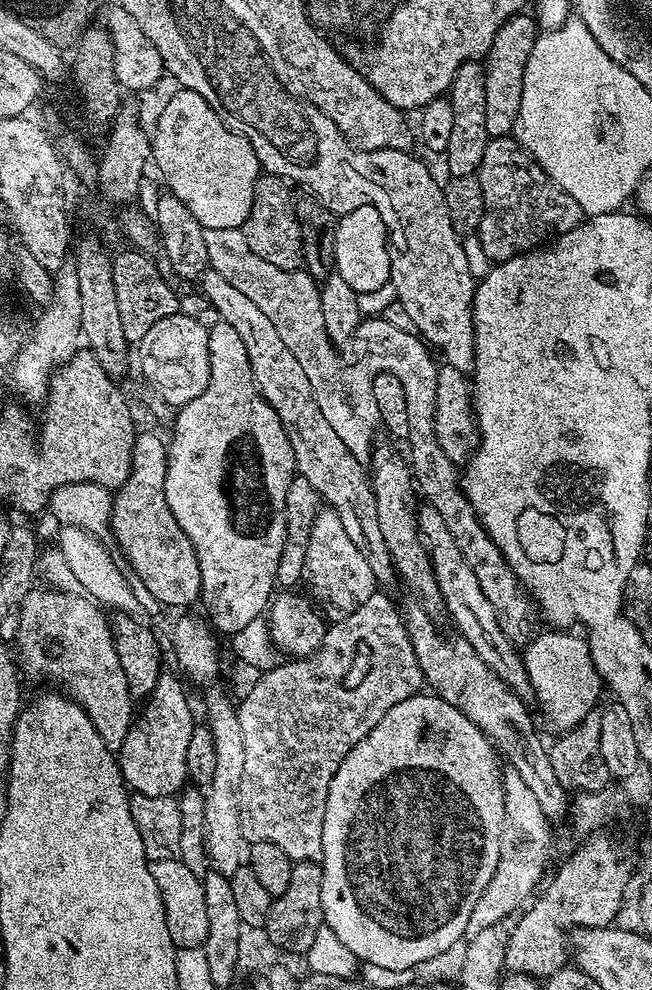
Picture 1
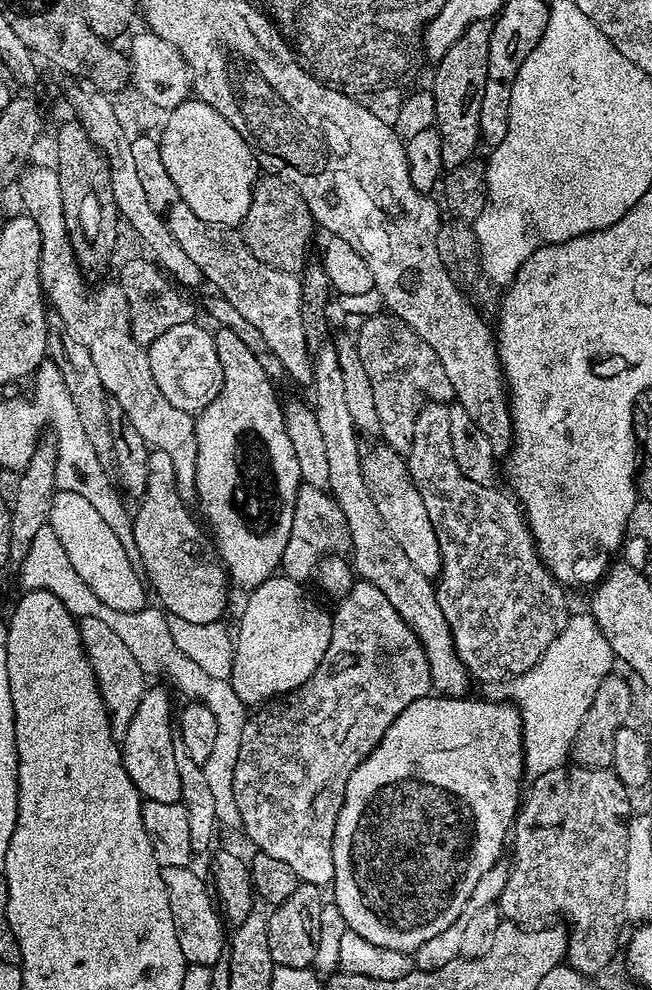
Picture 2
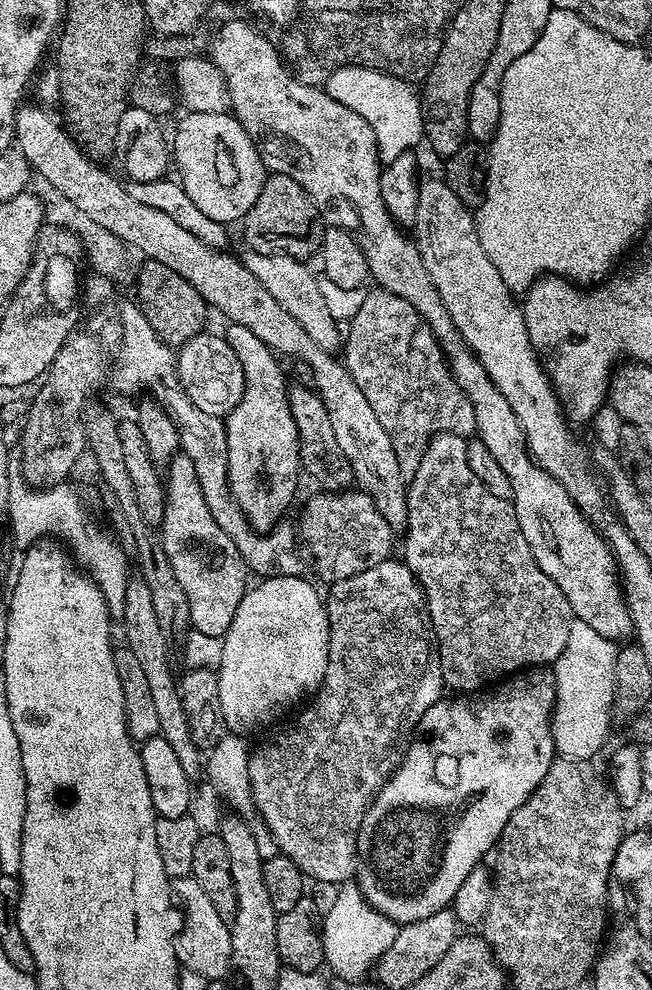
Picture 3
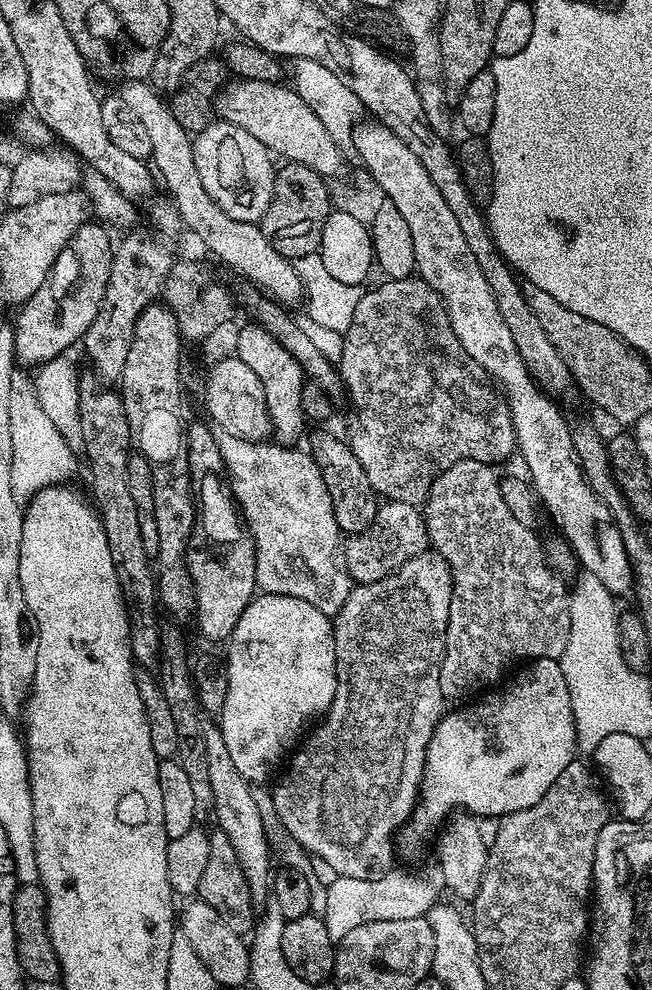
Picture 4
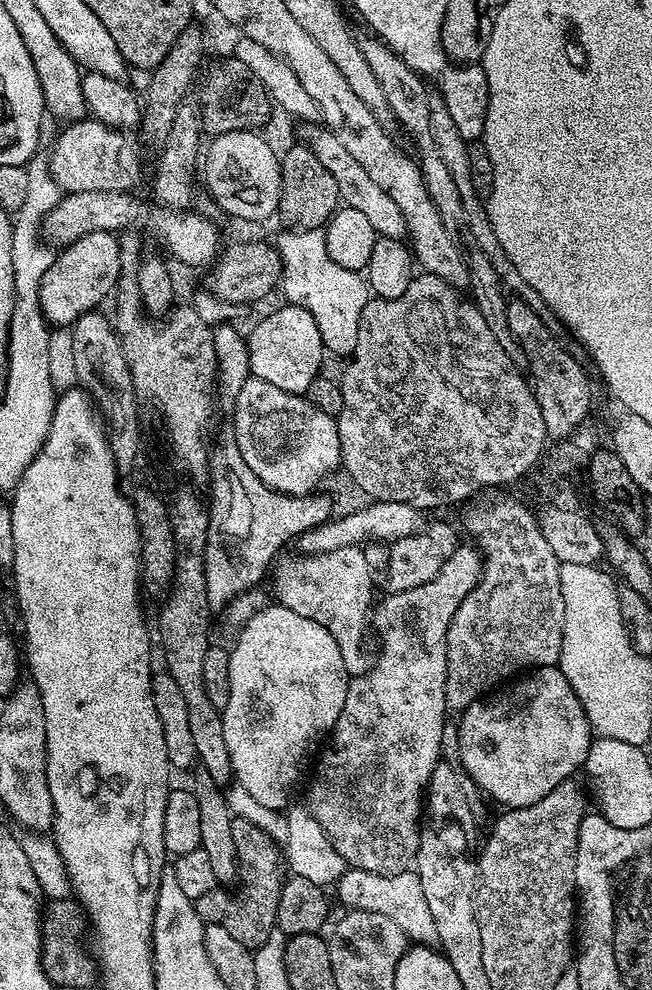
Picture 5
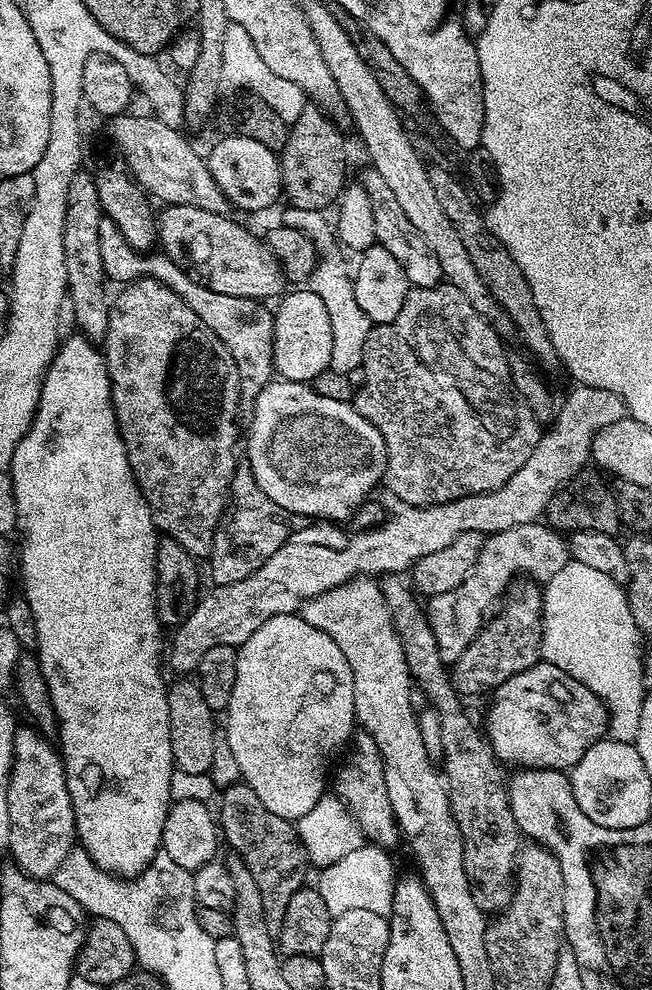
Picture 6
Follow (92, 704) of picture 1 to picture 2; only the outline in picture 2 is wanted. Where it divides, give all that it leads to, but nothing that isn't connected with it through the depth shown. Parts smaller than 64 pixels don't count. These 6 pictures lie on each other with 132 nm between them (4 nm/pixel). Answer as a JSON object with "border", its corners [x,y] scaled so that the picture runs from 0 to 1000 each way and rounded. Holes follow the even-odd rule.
{"border":[[[126,623],[120,626],[120,633],[123,652],[129,654],[129,659],[135,663],[147,692],[156,701],[156,709],[166,718],[172,744],[181,749],[189,748],[193,737],[212,717],[212,709],[218,709],[218,701],[224,697],[222,679],[213,673],[210,666],[199,661],[192,649],[155,625]]]}

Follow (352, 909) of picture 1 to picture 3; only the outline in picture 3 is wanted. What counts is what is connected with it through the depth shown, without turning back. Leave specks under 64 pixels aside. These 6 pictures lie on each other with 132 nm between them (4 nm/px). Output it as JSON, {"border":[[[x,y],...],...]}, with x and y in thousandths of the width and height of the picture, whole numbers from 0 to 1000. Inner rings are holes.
{"border":[[[833,674],[808,676],[802,681],[787,681],[738,698],[730,702],[699,701],[689,705],[678,705],[653,717],[644,726],[641,742],[627,752],[624,760],[620,761],[620,768],[610,773],[607,779],[578,800],[571,813],[561,818],[555,826],[555,834],[546,843],[546,867],[548,875],[543,882],[543,889],[554,899],[560,910],[572,919],[583,921],[607,934],[618,935],[647,931],[650,927],[660,927],[663,923],[672,923],[679,917],[689,916],[702,903],[702,895],[715,891],[721,879],[727,879],[738,872],[742,864],[759,858],[776,830],[782,830],[782,822],[813,806],[819,798],[837,786],[837,778],[844,778],[848,768],[854,767],[850,745],[847,744],[847,718],[853,712],[853,687],[845,678]]]}

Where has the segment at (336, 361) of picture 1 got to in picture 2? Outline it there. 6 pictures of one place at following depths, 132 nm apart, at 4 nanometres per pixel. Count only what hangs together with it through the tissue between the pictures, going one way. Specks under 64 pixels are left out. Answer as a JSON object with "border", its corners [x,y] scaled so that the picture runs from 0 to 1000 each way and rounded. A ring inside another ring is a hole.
{"border":[[[281,204],[258,211],[255,223],[261,236],[267,236],[267,244],[273,244],[273,248],[279,248],[279,253],[285,253],[285,258],[302,267],[304,273],[310,273],[314,284],[321,288],[325,286],[339,300],[350,302],[373,320],[380,321],[406,338],[414,353],[429,360],[437,377],[454,384],[477,385],[482,370],[469,349],[468,329],[460,312],[462,280],[446,275],[420,273],[396,265],[396,261],[383,257],[383,253],[374,246],[373,237],[362,230],[339,230],[336,226],[310,224],[310,220],[304,220],[304,216],[298,216],[291,208],[285,208]]]}

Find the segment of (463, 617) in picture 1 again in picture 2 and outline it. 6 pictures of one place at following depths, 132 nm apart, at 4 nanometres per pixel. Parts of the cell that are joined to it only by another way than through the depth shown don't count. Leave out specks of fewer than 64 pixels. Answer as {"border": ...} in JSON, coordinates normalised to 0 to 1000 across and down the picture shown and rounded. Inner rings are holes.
{"border":[[[578,446],[566,457],[552,462],[555,483],[561,487],[561,495],[567,495],[567,503],[574,503],[574,511],[580,511],[580,519],[586,519],[586,527],[592,527],[592,535],[604,539],[610,552],[617,552],[623,564],[629,564],[646,580],[660,584],[675,581],[675,553],[666,539],[666,531],[660,521],[653,519],[653,511],[647,508],[647,499],[641,499],[641,491],[629,483],[626,466],[615,458],[597,453],[587,446]]]}

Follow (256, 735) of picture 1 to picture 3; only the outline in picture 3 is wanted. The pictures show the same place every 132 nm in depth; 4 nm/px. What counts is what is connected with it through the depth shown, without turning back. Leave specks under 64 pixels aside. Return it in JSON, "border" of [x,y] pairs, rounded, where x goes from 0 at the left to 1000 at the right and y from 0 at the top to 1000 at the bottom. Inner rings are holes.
{"border":[[[597,564],[580,568],[580,572],[567,572],[567,576],[555,576],[537,584],[514,587],[505,594],[509,595],[500,598],[500,609],[506,637],[503,640],[503,672],[497,687],[477,704],[479,712],[437,739],[426,740],[419,747],[408,748],[400,756],[385,757],[382,788],[391,819],[405,827],[405,832],[411,835],[419,851],[429,856],[425,857],[428,864],[445,867],[445,871],[451,871],[451,875],[462,877],[474,890],[509,891],[521,895],[538,890],[546,880],[549,872],[546,843],[555,834],[555,826],[561,818],[571,813],[571,807],[575,806],[583,796],[600,786],[601,781],[620,768],[620,761],[624,760],[627,752],[640,742],[647,721],[653,721],[653,717],[660,717],[666,709],[678,706],[684,696],[675,676],[675,657],[669,654],[669,641],[663,638],[656,612],[650,609],[650,598],[644,594],[644,589],[638,587],[638,581],[627,576],[624,570],[612,565]]]}

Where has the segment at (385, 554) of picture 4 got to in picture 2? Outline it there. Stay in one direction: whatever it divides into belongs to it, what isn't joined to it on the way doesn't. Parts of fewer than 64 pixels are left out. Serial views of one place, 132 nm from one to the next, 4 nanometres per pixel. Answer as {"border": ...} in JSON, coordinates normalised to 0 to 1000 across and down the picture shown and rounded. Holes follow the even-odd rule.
{"border":[[[462,488],[451,507],[451,527],[445,531],[445,543],[429,565],[434,581],[443,582],[446,586],[477,587],[495,563],[532,559],[535,554],[531,523],[514,505],[498,494]]]}

